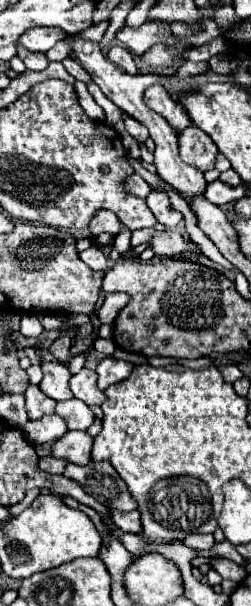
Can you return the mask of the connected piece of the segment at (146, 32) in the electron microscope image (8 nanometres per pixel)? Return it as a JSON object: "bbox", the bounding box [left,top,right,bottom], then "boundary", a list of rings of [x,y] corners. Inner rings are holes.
{"bbox":[116,22,174,54],"boundary":[[[146,22],[144,26],[140,26],[138,30],[132,30],[132,28],[122,28],[118,30],[116,38],[126,46],[130,48],[134,54],[142,54],[146,52],[150,46],[162,42],[164,46],[172,46],[174,44],[174,38],[172,34],[168,32],[168,26],[166,24],[160,24],[160,22]]]}

